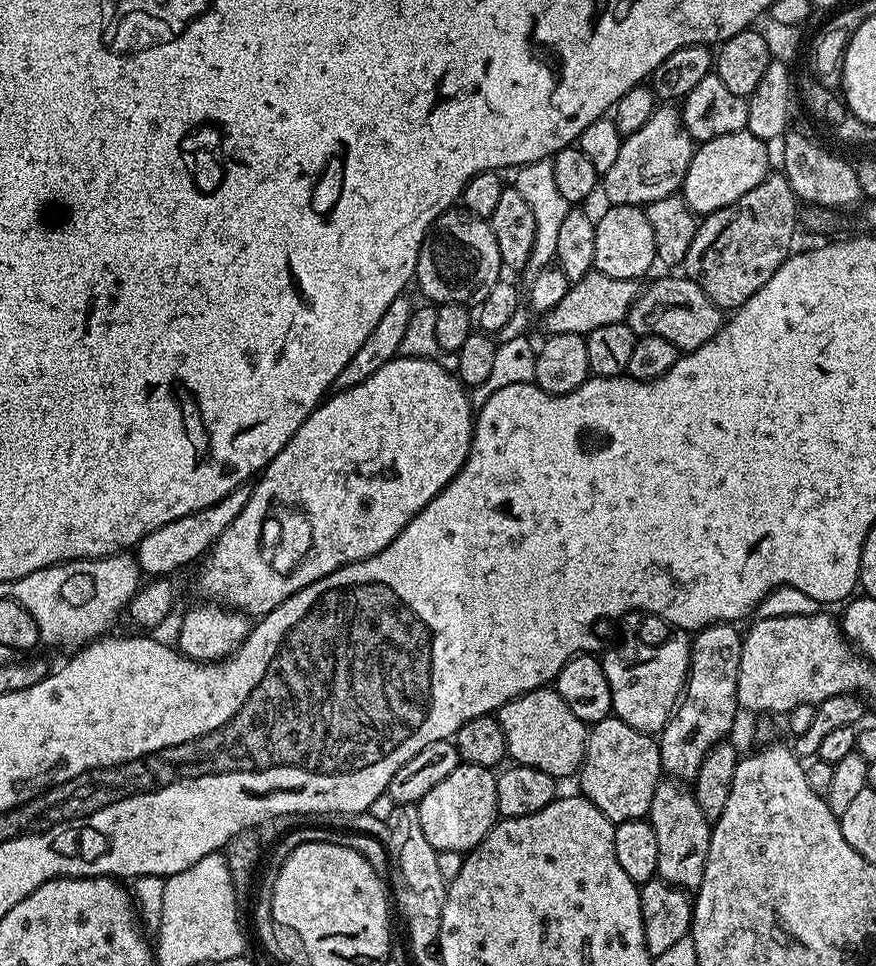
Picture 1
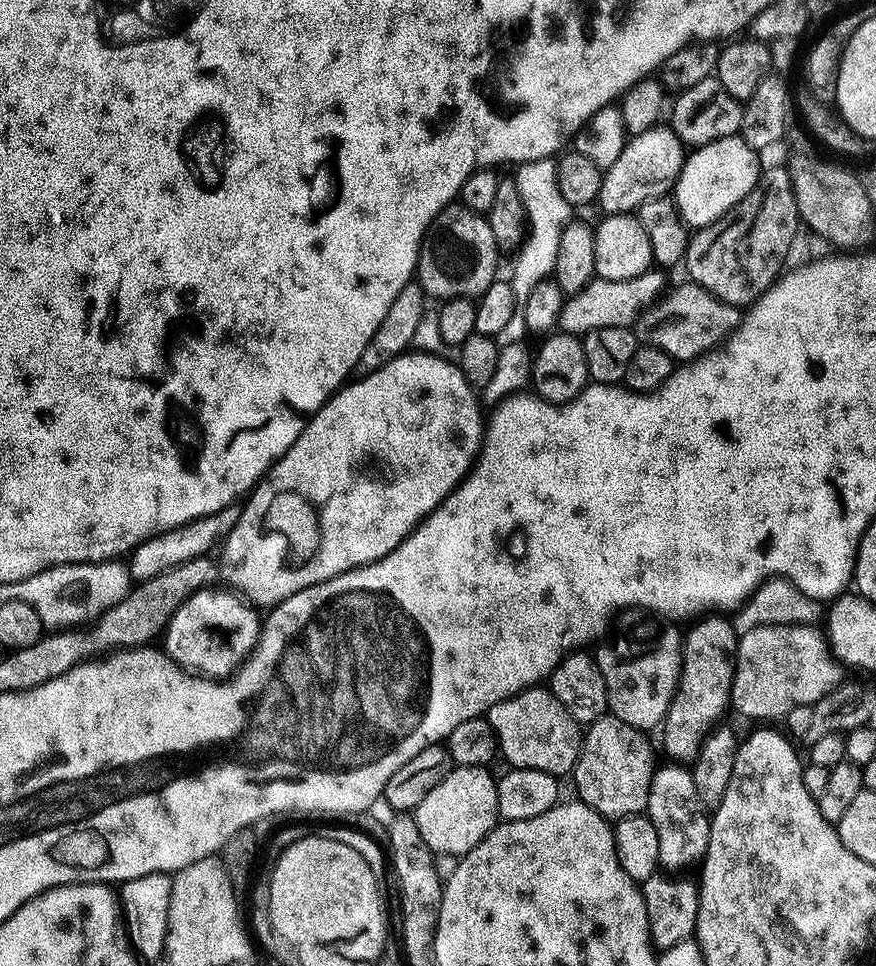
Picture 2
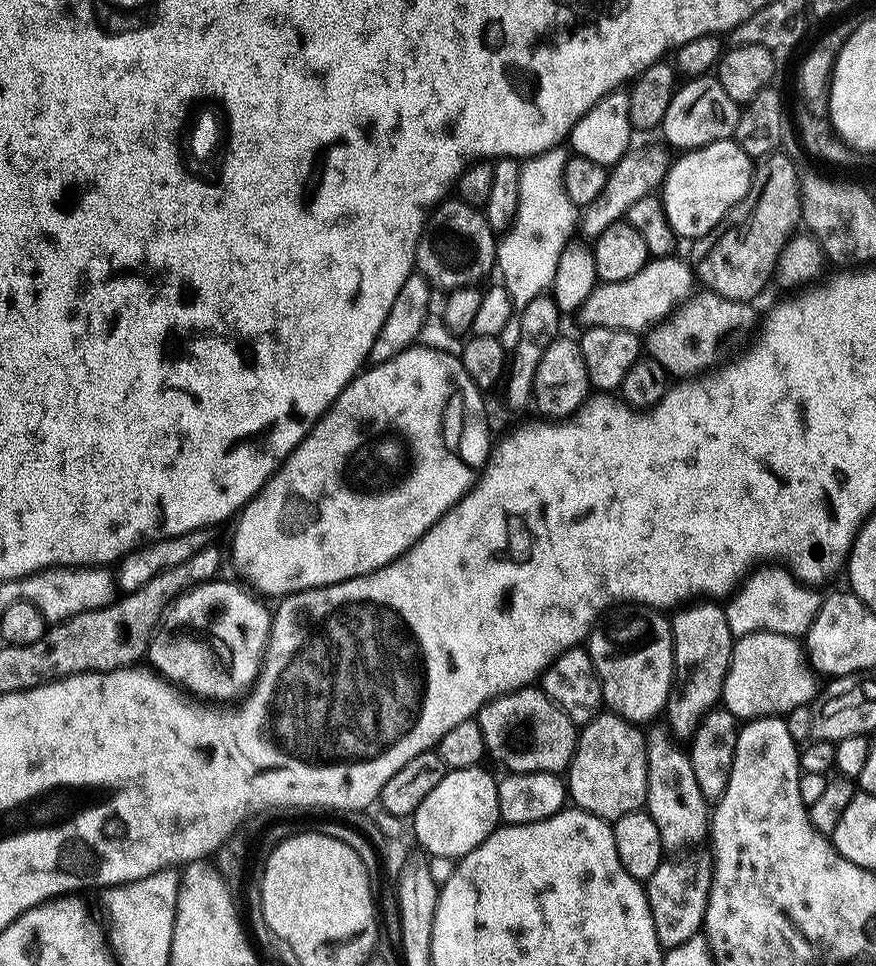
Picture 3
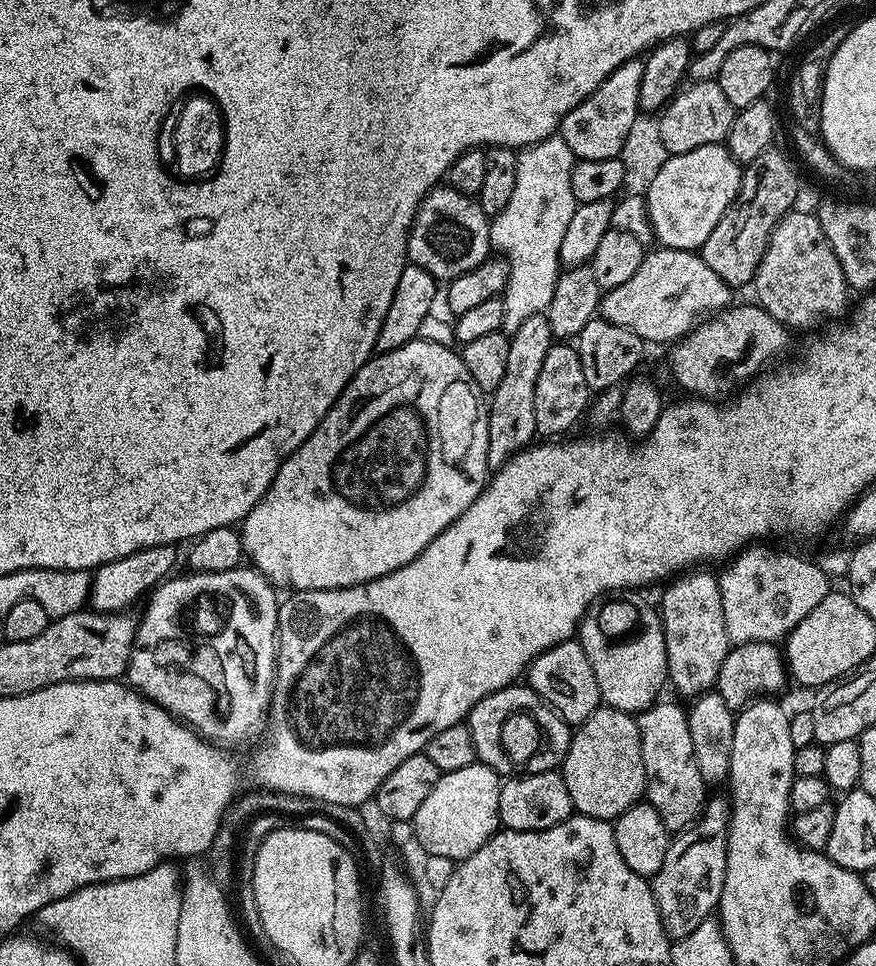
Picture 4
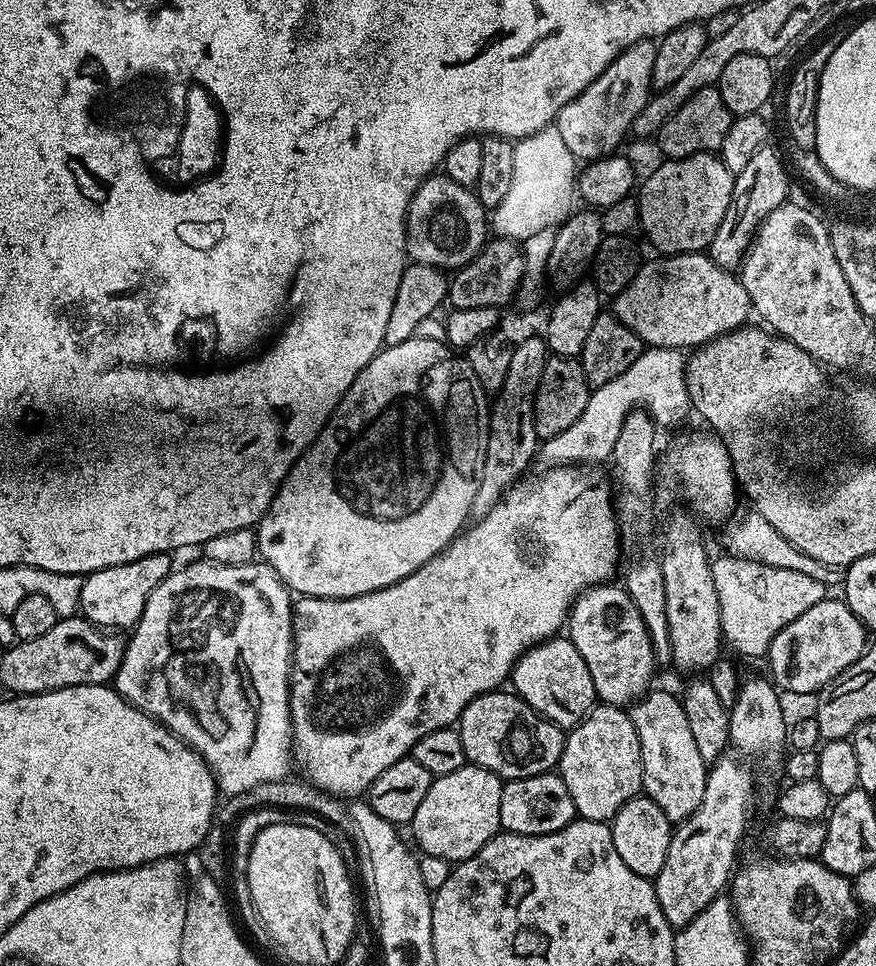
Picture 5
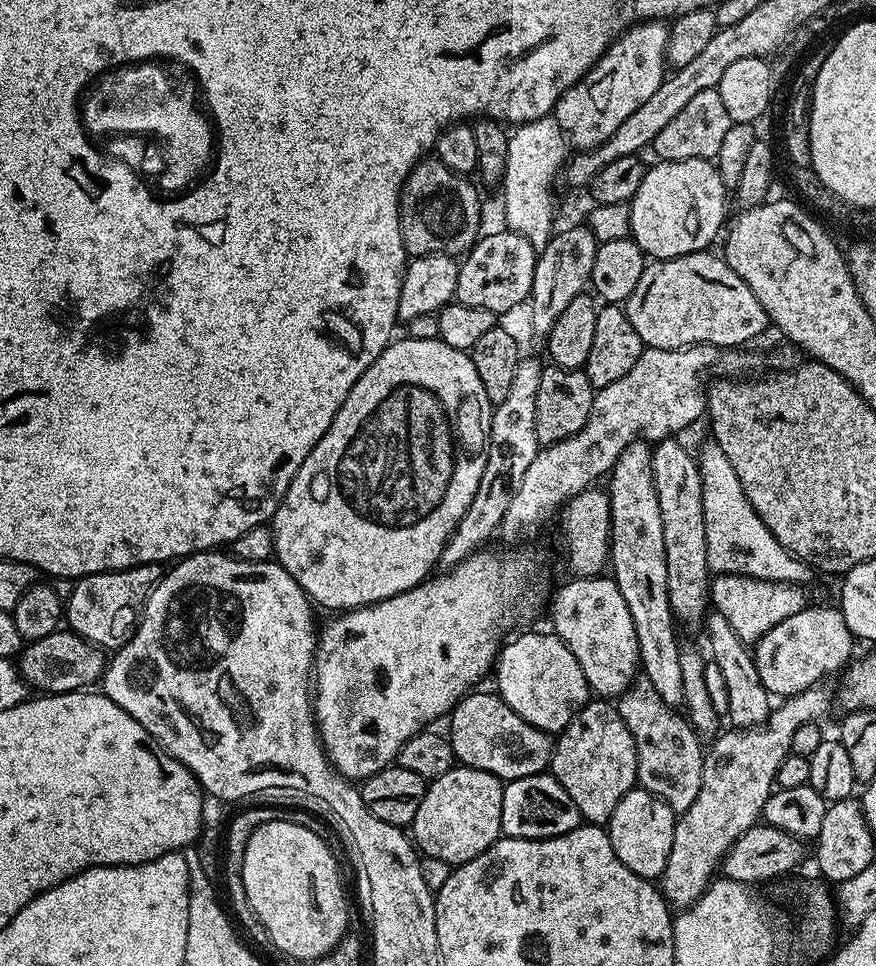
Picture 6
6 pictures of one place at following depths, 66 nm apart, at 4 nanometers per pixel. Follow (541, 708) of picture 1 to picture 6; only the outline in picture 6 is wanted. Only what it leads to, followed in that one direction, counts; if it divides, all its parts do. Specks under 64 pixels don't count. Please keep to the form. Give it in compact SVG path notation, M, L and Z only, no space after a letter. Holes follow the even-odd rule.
M469 691L450 713L452 725L446 729L457 761L466 768L480 768L497 776L501 782L539 776L552 763L554 740L551 735L518 718L495 691Z

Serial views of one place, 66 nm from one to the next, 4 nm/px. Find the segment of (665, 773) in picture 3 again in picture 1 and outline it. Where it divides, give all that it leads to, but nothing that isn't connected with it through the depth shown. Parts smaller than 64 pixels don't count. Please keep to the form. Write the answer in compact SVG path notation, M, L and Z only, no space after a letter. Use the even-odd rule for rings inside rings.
M664 778L654 790L650 823L658 838L656 876L673 889L696 890L699 889L704 877L704 863L708 857L712 832L709 821L703 816L693 793L680 784L683 783L672 778Z

